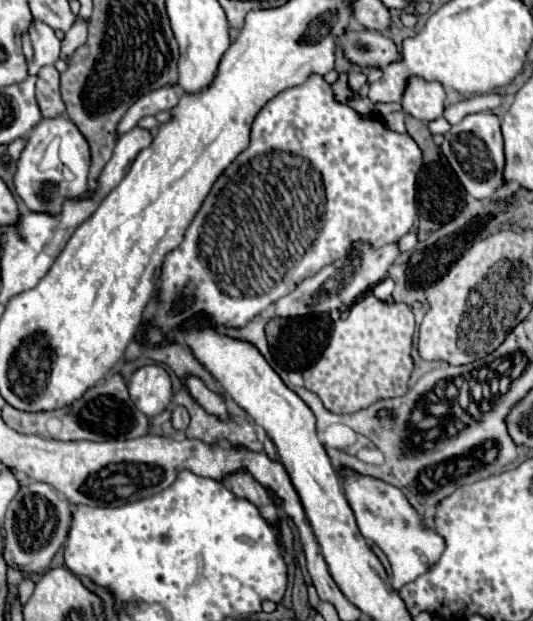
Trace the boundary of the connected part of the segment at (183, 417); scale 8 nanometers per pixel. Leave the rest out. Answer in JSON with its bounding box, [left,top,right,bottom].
[172,406,190,430]

